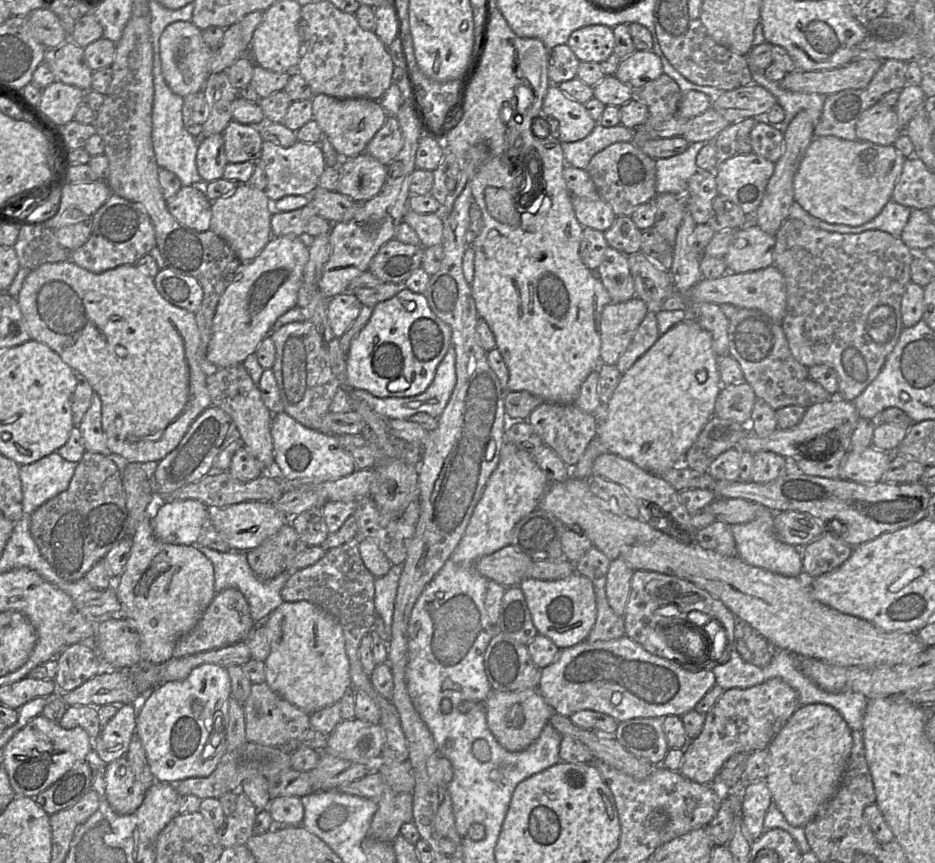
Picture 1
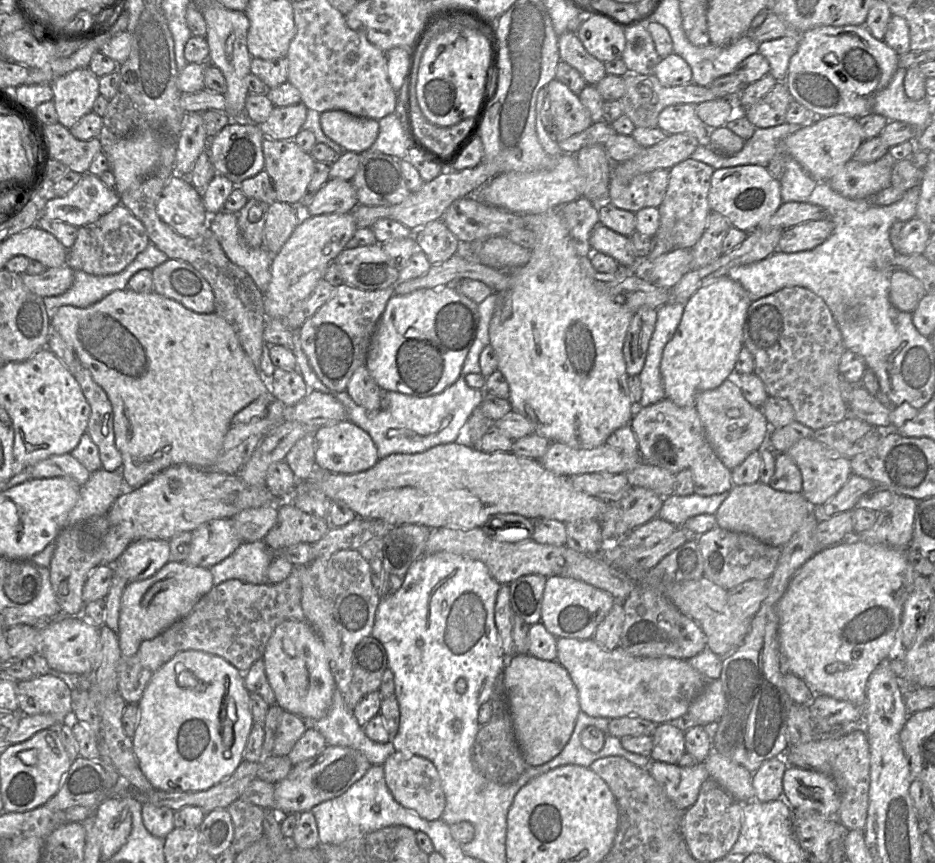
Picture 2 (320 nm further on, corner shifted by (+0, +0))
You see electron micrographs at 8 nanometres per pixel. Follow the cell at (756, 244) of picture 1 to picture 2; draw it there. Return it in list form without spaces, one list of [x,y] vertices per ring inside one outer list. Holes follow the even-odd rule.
[[[829,219],[812,220],[785,229],[776,251],[795,253],[811,250],[822,244],[832,233]]]

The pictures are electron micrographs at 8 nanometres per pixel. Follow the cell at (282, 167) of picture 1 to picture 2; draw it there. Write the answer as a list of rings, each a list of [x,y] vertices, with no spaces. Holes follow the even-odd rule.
[[[263,137],[264,170],[273,183],[278,201],[298,204],[311,181],[315,160],[294,139]]]

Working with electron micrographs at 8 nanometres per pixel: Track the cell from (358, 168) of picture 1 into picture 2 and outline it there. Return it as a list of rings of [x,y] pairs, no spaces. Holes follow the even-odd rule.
[[[330,178],[315,194],[306,214],[317,216],[329,213],[348,213],[359,204],[351,181]]]

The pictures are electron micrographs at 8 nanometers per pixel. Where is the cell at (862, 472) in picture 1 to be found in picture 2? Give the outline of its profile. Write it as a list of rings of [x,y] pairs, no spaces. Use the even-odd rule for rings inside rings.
[[[803,438],[786,452],[800,469],[802,476],[802,495],[811,506],[826,503],[844,486],[852,475],[850,459],[836,454],[827,445],[814,438]]]

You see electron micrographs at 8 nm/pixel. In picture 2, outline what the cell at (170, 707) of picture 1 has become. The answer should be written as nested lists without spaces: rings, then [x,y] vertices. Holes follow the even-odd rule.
[[[187,650],[161,666],[149,680],[138,703],[138,723],[132,737],[140,769],[153,788],[165,792],[200,792],[234,773],[244,760],[243,753],[254,725],[249,696],[244,674],[220,656]],[[184,671],[191,672],[202,682],[201,690],[179,684],[179,676]]]

